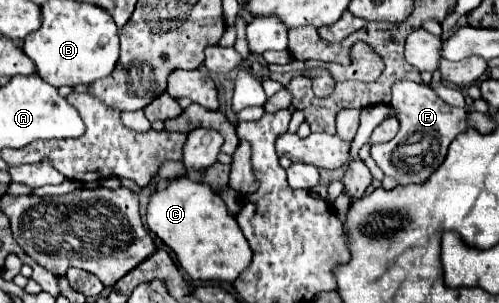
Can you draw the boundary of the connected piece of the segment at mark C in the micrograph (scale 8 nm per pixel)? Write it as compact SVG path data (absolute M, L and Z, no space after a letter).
M187 177L173 179L165 189L155 191L151 195L149 207L147 207L147 225L149 229L175 253L179 267L193 279L193 281L219 281L219 283L231 283L235 281L251 263L251 247L247 245L243 231L239 229L239 223L235 217L227 211L223 199L209 189L209 185L201 181L193 181Z

